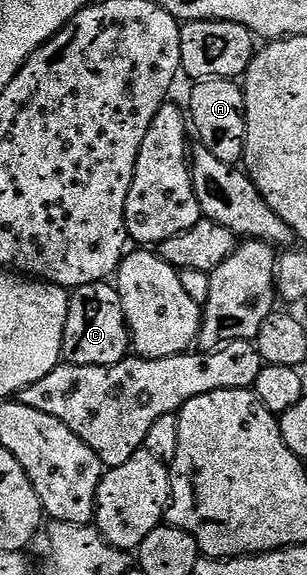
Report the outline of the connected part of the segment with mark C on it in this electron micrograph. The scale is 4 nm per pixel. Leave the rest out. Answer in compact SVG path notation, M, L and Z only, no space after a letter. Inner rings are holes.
M96 282L78 286L70 293L61 353L70 366L114 366L130 357L129 325L116 285Z

